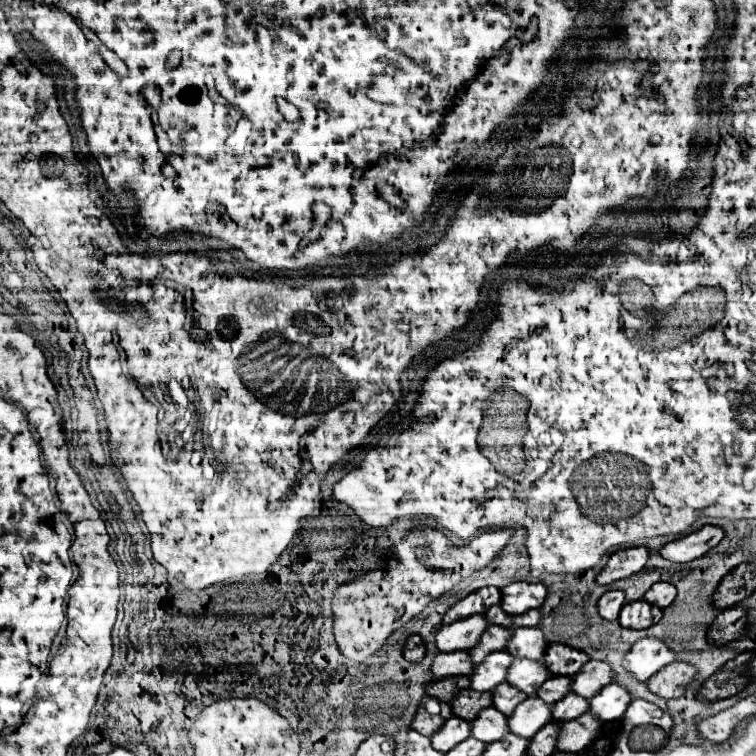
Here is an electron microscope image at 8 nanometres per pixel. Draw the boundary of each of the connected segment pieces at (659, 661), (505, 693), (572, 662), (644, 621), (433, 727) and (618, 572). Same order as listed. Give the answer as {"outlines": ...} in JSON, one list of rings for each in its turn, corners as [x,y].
{"outlines":[[[[641,638],[633,644],[631,652],[625,656],[623,666],[637,678],[637,680],[649,680],[655,672],[659,672],[663,666],[677,662],[679,654],[671,650],[663,640],[659,638]]],[[[507,682],[499,684],[499,688],[495,688],[493,696],[495,696],[495,704],[493,706],[499,708],[505,716],[511,716],[511,712],[517,708],[517,704],[521,704],[527,698],[527,694],[523,694],[519,688],[513,688]]],[[[549,644],[547,646],[547,658],[545,664],[553,676],[575,676],[583,664],[589,662],[589,656],[577,648],[571,648],[567,644]]],[[[637,600],[637,602],[629,602],[623,606],[619,614],[619,624],[623,628],[649,628],[657,624],[661,618],[663,618],[661,608],[645,600]]],[[[441,702],[441,712],[439,712],[439,714],[429,714],[429,712],[425,710],[425,706],[421,704],[419,710],[417,710],[417,716],[415,716],[413,724],[411,724],[411,728],[417,730],[417,732],[423,734],[423,736],[433,736],[451,716],[453,716],[453,710],[451,710],[451,706],[445,704],[445,702]]],[[[639,546],[639,548],[623,548],[623,550],[617,550],[607,566],[603,568],[601,576],[597,578],[599,584],[611,584],[615,580],[621,580],[621,578],[627,578],[635,572],[639,572],[649,560],[649,550]]]]}

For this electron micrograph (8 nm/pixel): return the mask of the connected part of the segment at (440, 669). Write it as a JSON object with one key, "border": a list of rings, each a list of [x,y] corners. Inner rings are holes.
{"border":[[[439,652],[435,662],[433,662],[433,668],[431,672],[437,676],[437,678],[449,678],[449,676],[469,676],[473,674],[475,670],[475,664],[469,656],[469,652]]]}

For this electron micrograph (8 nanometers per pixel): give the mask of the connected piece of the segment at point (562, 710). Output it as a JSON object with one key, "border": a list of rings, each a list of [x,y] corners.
{"border":[[[569,692],[563,700],[559,700],[557,704],[555,704],[555,720],[573,720],[573,718],[577,718],[577,716],[581,716],[583,712],[587,712],[587,708],[589,708],[589,700],[587,698],[583,698],[583,696],[579,696],[579,694],[575,694],[575,692]]]}

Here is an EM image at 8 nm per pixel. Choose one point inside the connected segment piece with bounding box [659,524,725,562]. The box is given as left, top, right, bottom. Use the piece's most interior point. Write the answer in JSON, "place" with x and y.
{"place":[693,545]}

